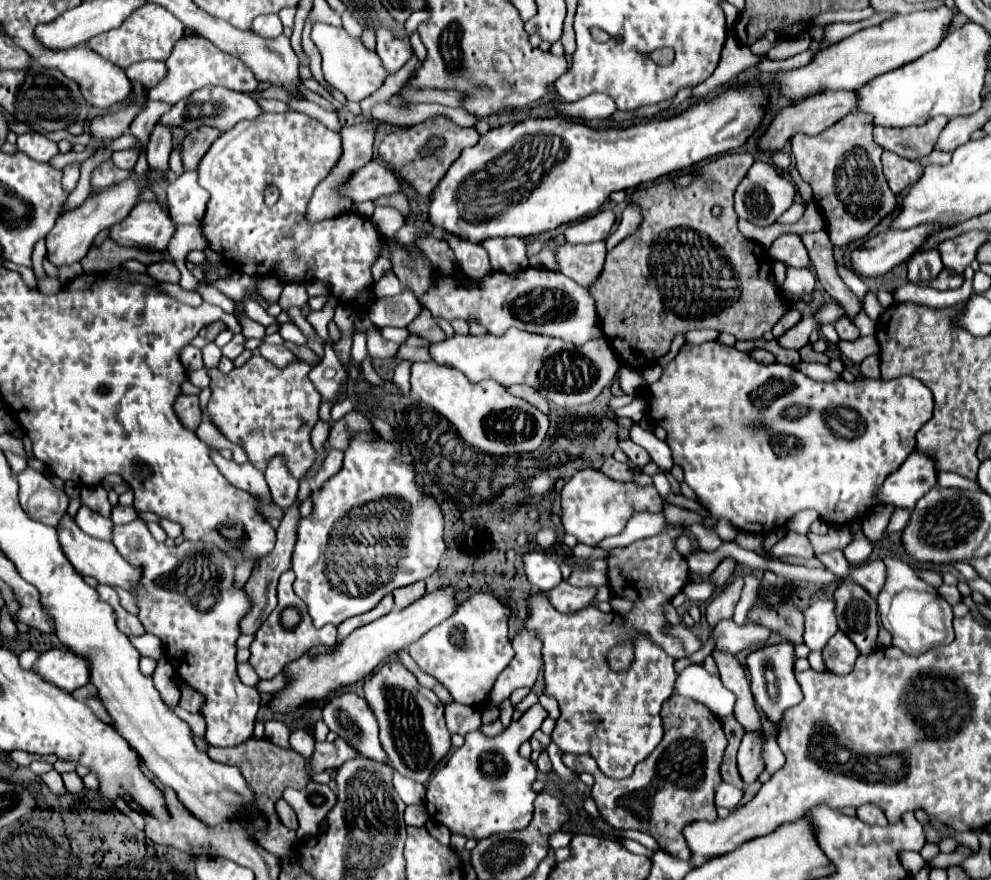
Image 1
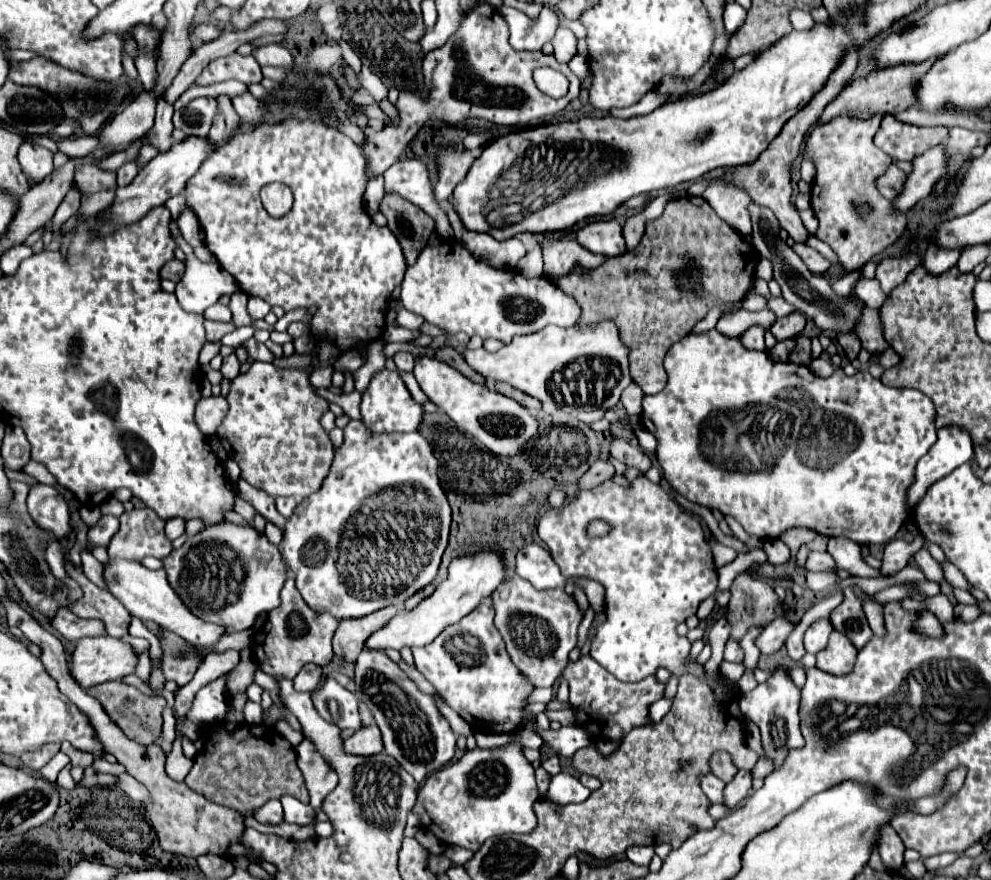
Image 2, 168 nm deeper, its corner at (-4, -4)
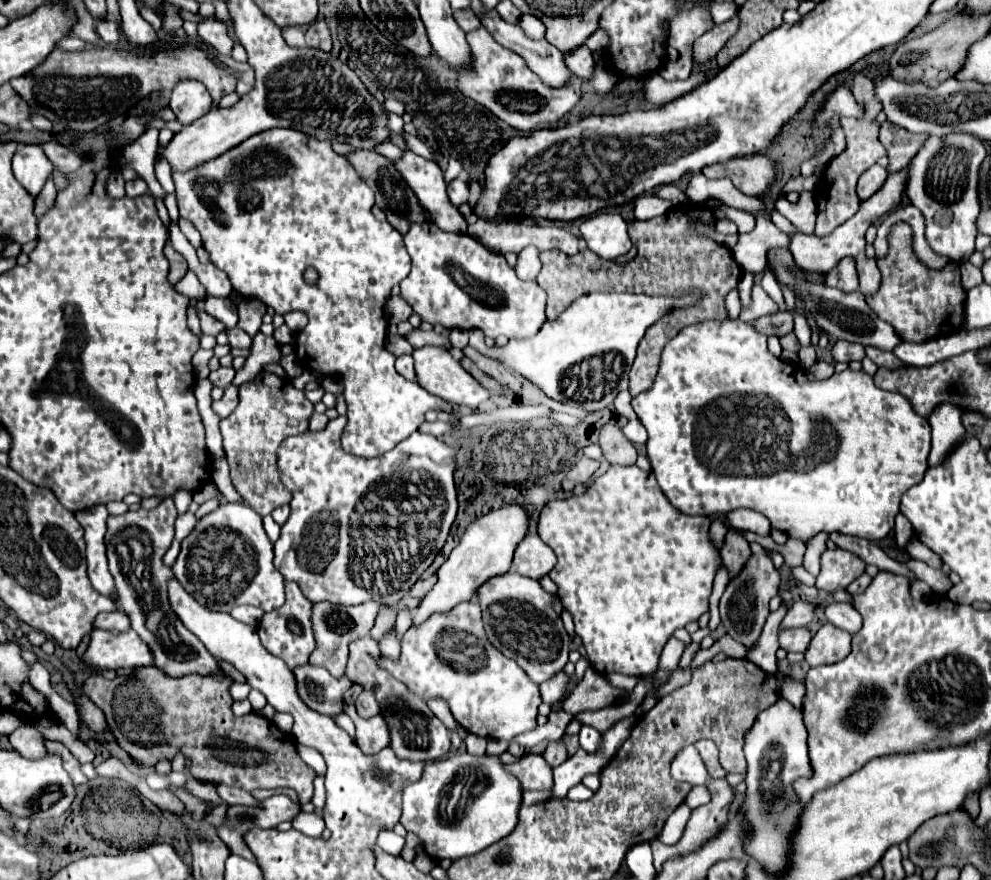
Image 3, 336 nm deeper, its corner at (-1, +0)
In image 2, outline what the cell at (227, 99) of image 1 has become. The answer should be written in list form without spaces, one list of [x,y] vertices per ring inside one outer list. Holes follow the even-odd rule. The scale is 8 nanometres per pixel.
[[[200,96],[194,98],[188,106],[174,112],[174,126],[186,132],[186,136],[206,138],[216,114],[218,114],[216,98]]]

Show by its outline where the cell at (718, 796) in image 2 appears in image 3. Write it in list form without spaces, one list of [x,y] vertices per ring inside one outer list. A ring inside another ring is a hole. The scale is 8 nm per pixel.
[[[685,746],[671,762],[671,774],[675,780],[689,782],[689,784],[707,784],[709,774],[705,770],[705,764],[701,762],[701,756],[697,754],[695,746]]]

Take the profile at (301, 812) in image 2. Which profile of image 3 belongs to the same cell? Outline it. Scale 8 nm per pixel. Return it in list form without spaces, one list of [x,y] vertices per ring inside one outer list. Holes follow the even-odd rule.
[[[273,796],[263,800],[259,806],[229,806],[225,824],[217,828],[217,836],[229,848],[231,854],[256,862],[255,856],[245,844],[245,834],[251,828],[271,830],[279,822],[293,820],[299,814],[299,806],[293,804],[287,796]]]

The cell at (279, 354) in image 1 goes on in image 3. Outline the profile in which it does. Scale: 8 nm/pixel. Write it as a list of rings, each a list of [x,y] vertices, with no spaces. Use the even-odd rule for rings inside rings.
[[[227,328],[227,338],[229,338],[229,344],[233,348],[249,348],[251,346],[251,336],[245,334],[241,328]]]

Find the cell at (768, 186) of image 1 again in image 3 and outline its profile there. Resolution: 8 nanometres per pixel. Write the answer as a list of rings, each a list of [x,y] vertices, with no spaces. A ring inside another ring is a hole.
[[[771,248],[769,250],[769,258],[775,266],[775,272],[777,272],[777,278],[791,286],[797,294],[797,302],[805,306],[805,310],[813,316],[815,324],[829,336],[833,338],[841,338],[841,340],[847,340],[847,342],[859,342],[863,346],[877,346],[879,350],[885,350],[885,352],[891,352],[897,344],[901,344],[903,340],[897,336],[897,332],[893,330],[893,326],[885,320],[881,320],[865,302],[863,294],[861,292],[855,292],[855,294],[843,294],[841,290],[837,288],[829,288],[825,284],[811,284],[803,278],[803,272],[801,268],[795,264],[791,252],[787,248]]]

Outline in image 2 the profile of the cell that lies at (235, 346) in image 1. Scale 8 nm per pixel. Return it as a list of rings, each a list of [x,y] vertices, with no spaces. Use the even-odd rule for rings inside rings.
[[[232,352],[230,356],[224,358],[224,364],[222,364],[220,372],[222,372],[222,376],[226,376],[226,378],[230,378],[230,380],[234,380],[234,378],[240,374],[240,362],[238,362],[238,358],[236,358],[236,352]]]

